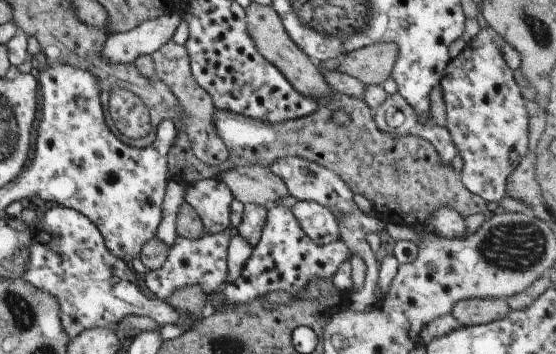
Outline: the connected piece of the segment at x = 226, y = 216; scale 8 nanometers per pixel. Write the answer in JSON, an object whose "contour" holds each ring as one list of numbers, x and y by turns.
{"contour":[[204,179,186,189,186,202,200,215,204,234,220,233,230,228,230,205,233,200,230,189,221,179]]}

